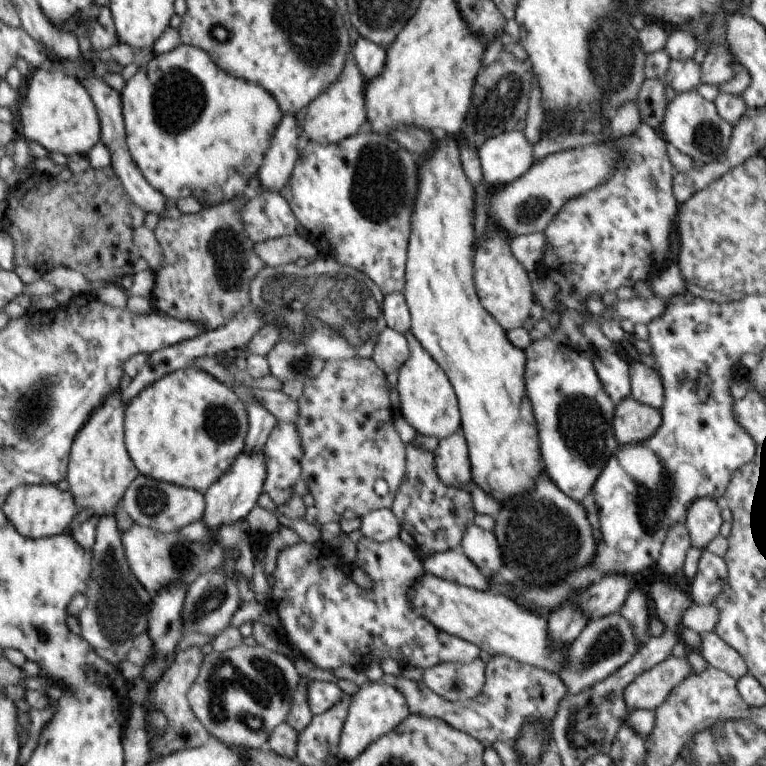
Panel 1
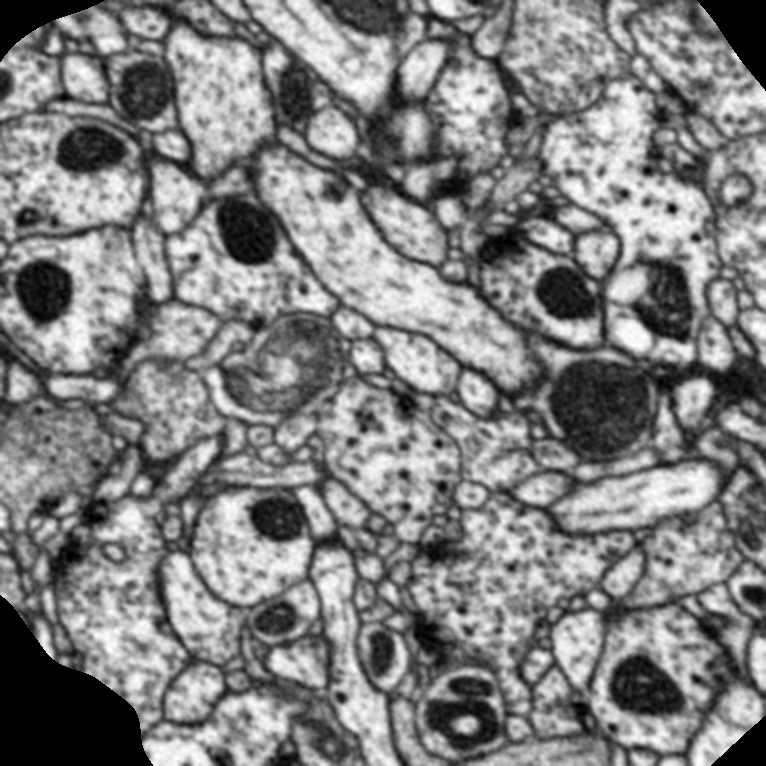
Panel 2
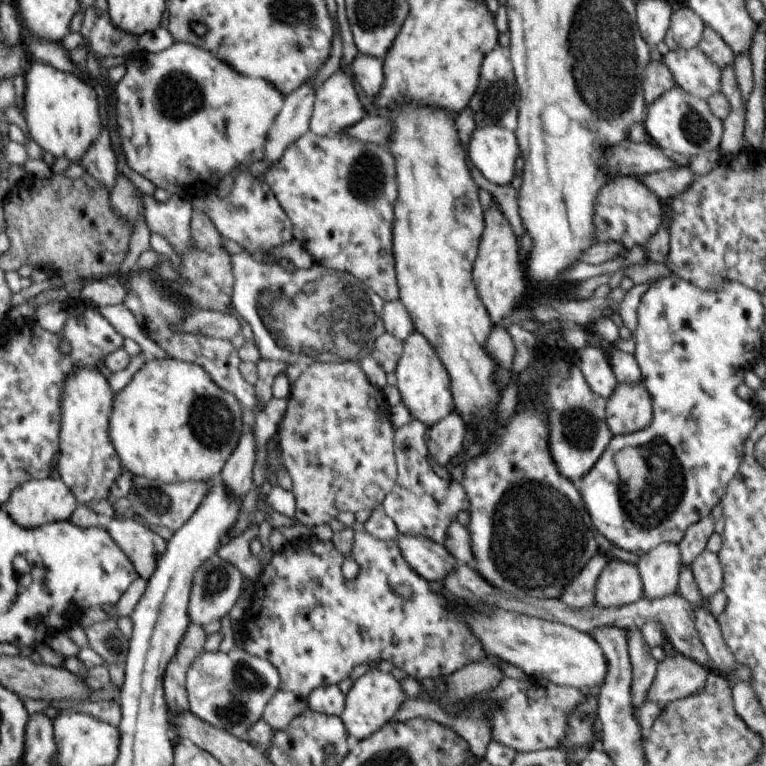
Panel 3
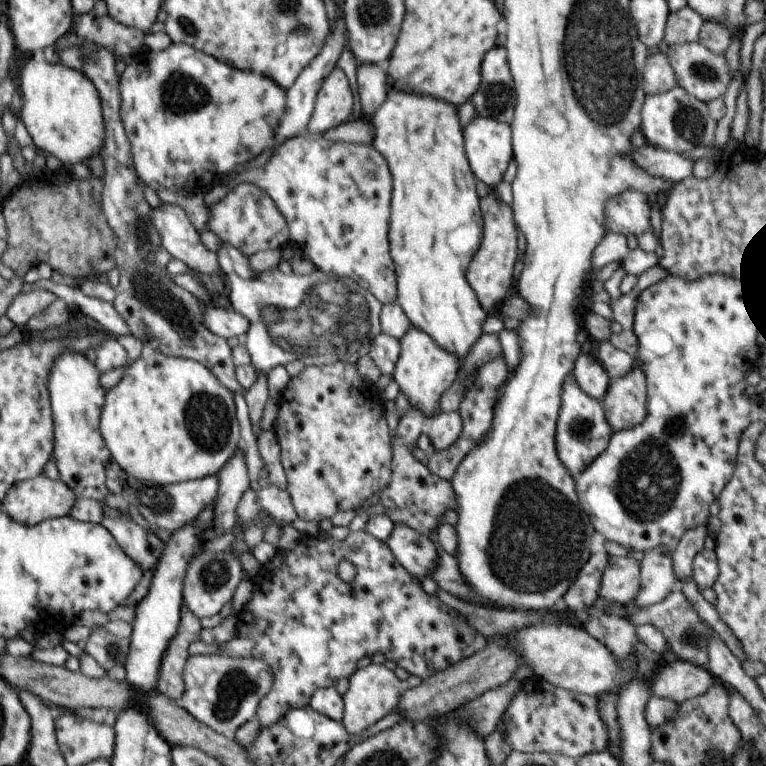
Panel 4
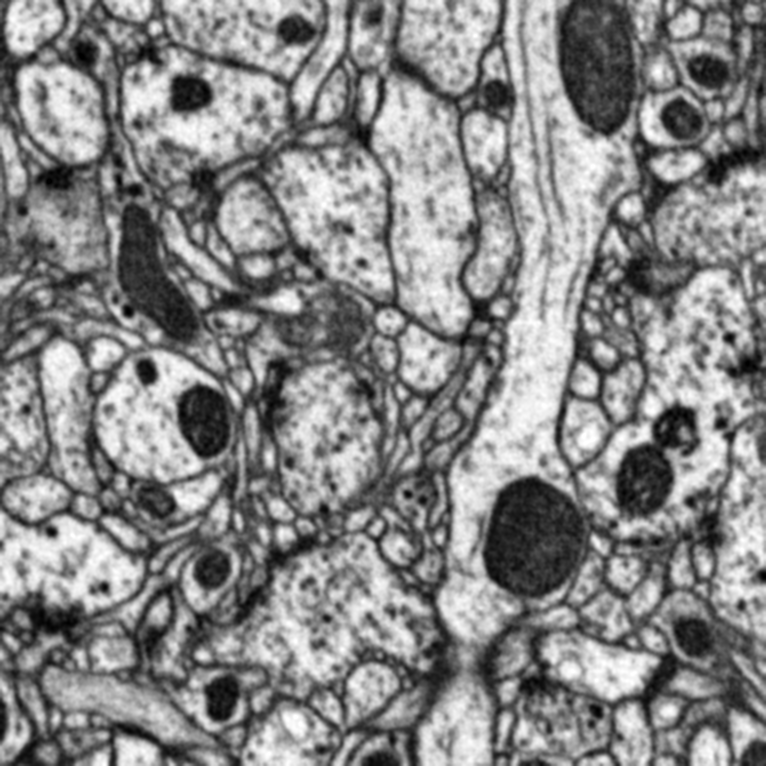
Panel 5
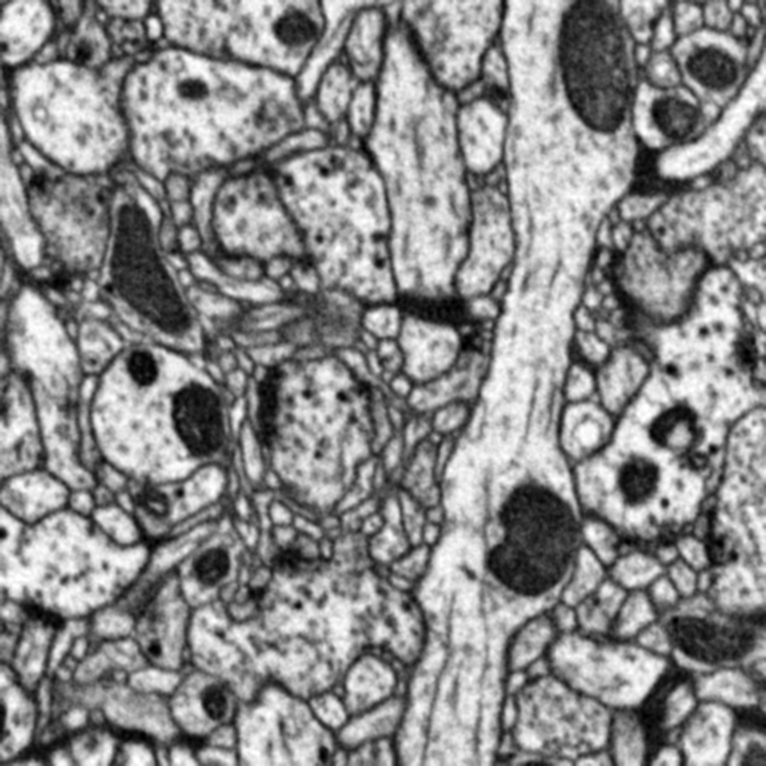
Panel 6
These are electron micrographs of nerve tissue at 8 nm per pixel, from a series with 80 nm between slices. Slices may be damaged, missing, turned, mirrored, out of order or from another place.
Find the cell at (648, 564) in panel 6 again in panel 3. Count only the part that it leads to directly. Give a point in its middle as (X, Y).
(619, 585)

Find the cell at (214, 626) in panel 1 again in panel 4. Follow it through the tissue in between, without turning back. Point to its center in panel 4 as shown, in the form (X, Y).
(213, 577)

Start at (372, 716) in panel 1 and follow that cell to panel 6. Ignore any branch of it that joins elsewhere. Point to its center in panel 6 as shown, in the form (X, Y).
(371, 681)

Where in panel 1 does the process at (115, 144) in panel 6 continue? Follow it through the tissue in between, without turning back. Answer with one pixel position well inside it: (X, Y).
(57, 112)

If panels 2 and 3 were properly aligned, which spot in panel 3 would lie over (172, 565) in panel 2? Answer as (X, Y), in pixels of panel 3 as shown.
(105, 393)

